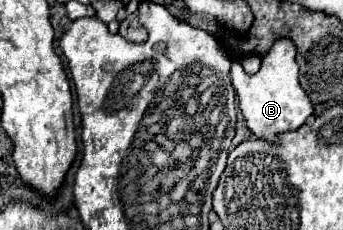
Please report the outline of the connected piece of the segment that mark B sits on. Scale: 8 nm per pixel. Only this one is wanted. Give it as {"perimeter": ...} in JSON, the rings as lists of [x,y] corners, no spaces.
{"perimeter":[[[276,40],[270,50],[262,56],[260,70],[256,74],[248,74],[240,62],[232,64],[232,84],[240,98],[242,116],[256,138],[264,138],[274,142],[276,134],[298,130],[314,112],[312,102],[298,82],[298,64],[296,64],[296,44],[292,40]]]}

